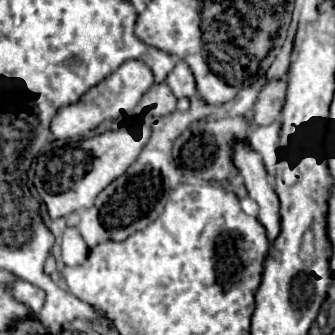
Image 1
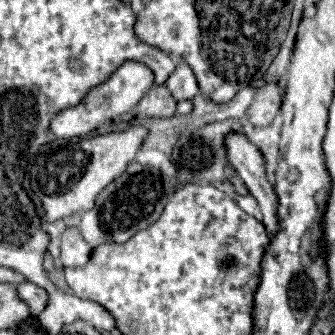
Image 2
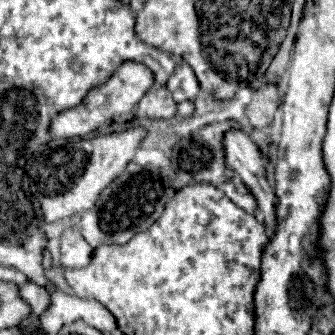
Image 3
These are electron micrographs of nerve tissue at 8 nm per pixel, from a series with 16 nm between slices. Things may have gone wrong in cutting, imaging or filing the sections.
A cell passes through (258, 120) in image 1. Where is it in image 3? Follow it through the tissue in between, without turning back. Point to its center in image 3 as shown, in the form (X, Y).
(267, 99)

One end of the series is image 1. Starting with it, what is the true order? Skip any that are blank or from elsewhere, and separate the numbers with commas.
1, 2, 3

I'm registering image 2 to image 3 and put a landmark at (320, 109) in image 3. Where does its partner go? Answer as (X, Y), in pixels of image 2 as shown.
(320, 109)

